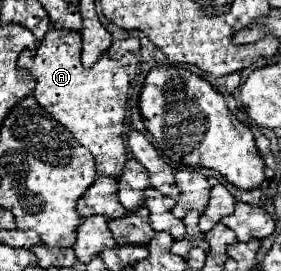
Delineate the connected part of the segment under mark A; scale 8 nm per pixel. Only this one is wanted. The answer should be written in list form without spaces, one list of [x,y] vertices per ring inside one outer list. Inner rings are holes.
[[[51,28],[45,38],[39,42],[39,46],[35,50],[25,50],[21,52],[23,58],[23,66],[31,72],[31,76],[37,82],[37,90],[33,92],[35,100],[57,120],[61,122],[73,136],[75,140],[85,146],[93,158],[95,158],[95,168],[97,174],[105,172],[107,176],[111,176],[113,168],[117,168],[117,164],[123,164],[123,160],[127,158],[127,150],[125,150],[125,102],[127,102],[127,92],[129,92],[129,84],[135,78],[135,68],[137,68],[137,58],[135,54],[127,52],[121,60],[113,60],[107,54],[101,54],[101,60],[97,60],[97,64],[93,64],[93,68],[83,68],[81,64],[81,34],[79,32],[65,32],[63,28]]]

